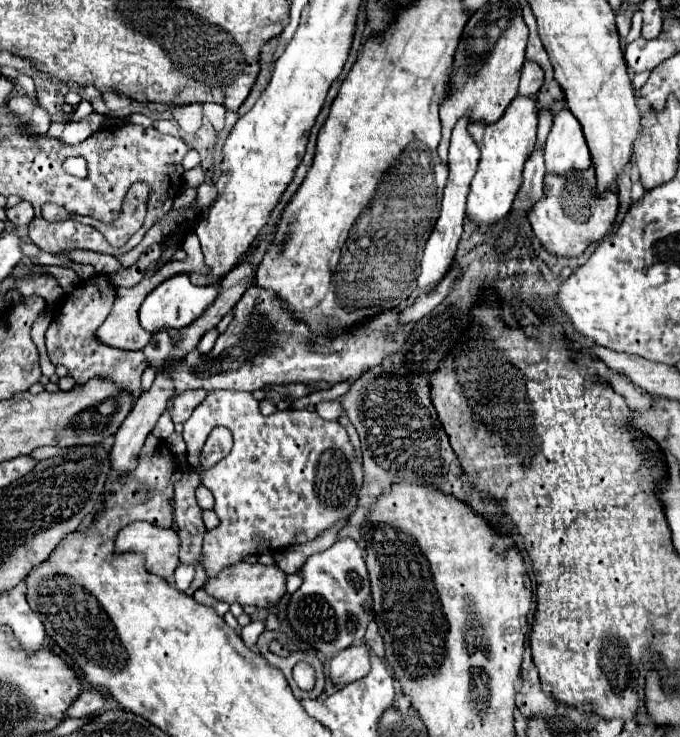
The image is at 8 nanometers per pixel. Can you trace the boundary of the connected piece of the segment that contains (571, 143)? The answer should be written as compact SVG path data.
M563 109L553 119L553 127L545 145L545 169L549 175L565 175L569 171L587 171L591 167L589 149L569 109Z

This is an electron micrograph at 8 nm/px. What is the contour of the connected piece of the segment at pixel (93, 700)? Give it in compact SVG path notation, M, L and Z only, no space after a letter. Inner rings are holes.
M89 689L83 691L65 711L65 719L81 719L81 717L89 717L95 713L103 711L103 703L105 703L105 695L99 689Z

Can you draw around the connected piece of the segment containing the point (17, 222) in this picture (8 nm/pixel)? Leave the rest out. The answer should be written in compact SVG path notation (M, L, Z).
M21 201L19 205L7 209L7 219L15 225L15 227L25 227L29 225L29 221L33 219L33 205L29 201Z

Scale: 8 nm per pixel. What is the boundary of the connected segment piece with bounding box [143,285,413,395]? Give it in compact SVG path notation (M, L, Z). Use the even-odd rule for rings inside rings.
M249 287L241 301L233 309L233 321L227 325L227 329L217 337L217 345L209 353L199 353L199 349L193 349L181 359L171 357L173 355L173 343L167 333L155 333L155 337L143 347L143 353L155 371L167 371L175 385L175 395L181 395L185 391L203 389L207 393L217 389L227 391L259 391L269 385L289 385L289 383L339 383L345 379L355 381L369 369L377 367L385 357L397 353L405 341L409 339L413 331L413 323L401 323L399 321L399 309L387 309L373 317L367 317L353 327L337 333L313 333L311 327L303 319L295 319L293 309L271 289L263 287Z

